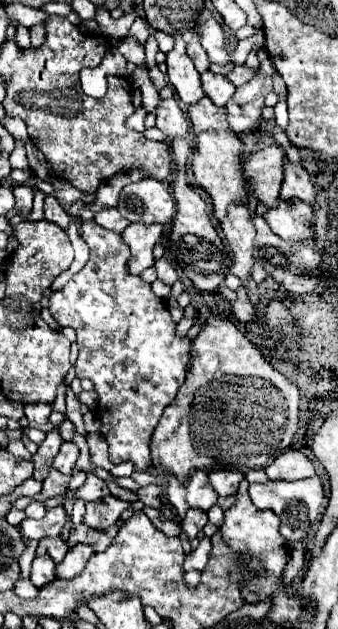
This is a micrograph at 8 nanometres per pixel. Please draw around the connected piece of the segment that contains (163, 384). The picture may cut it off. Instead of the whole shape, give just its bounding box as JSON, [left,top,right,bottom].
[50,220,192,470]

